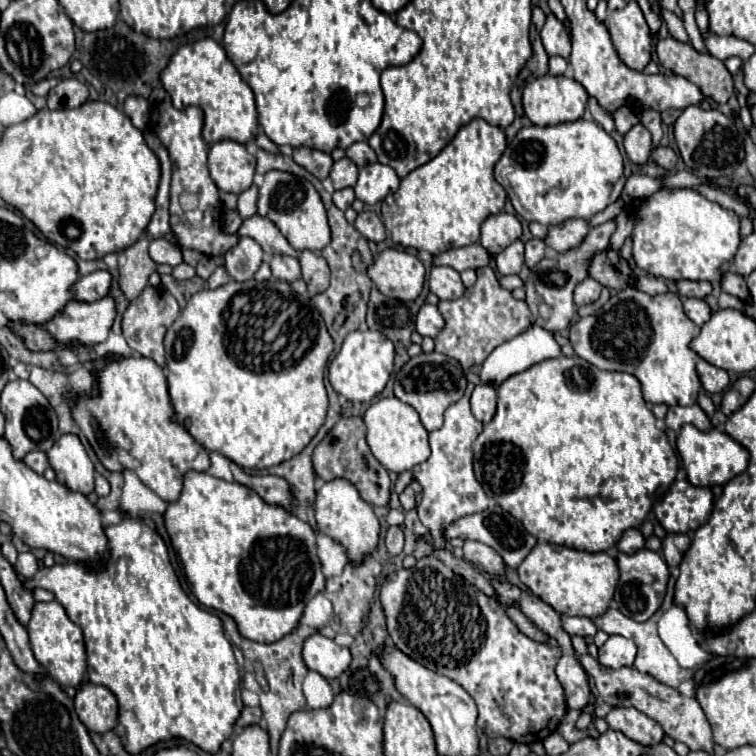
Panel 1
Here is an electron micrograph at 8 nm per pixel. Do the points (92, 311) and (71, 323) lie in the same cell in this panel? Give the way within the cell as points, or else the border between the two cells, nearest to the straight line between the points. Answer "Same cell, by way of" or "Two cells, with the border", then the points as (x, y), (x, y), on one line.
Same cell, by way of (85, 326)

